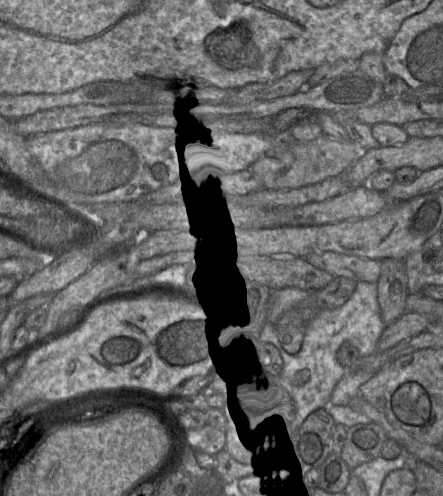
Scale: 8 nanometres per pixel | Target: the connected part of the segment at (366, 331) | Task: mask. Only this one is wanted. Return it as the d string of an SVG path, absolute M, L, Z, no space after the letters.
M357 282L353 294L343 305L317 313L305 330L300 350L296 354L291 354L282 345L276 334L276 329L272 325L273 317L278 312L289 309L301 302L310 293L309 290L295 287L269 290L262 313L262 323L271 323L262 330L262 343L264 341L273 341L281 351L283 357L281 382L296 399L299 411L299 430L304 420L320 408L326 408L336 424L343 424L347 428L357 424L368 424L372 420L366 415L353 410L348 404L359 394L360 386L370 380L376 373L365 371L348 372L347 368L338 361L337 352L345 341L349 341L356 346L360 358L368 357L376 352L378 340L387 326L381 317L377 282Z

